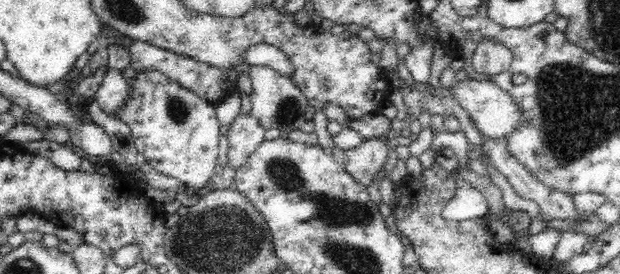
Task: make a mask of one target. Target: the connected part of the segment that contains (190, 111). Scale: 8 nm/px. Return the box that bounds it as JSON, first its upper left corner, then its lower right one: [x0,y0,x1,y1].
[118,70,225,187]

